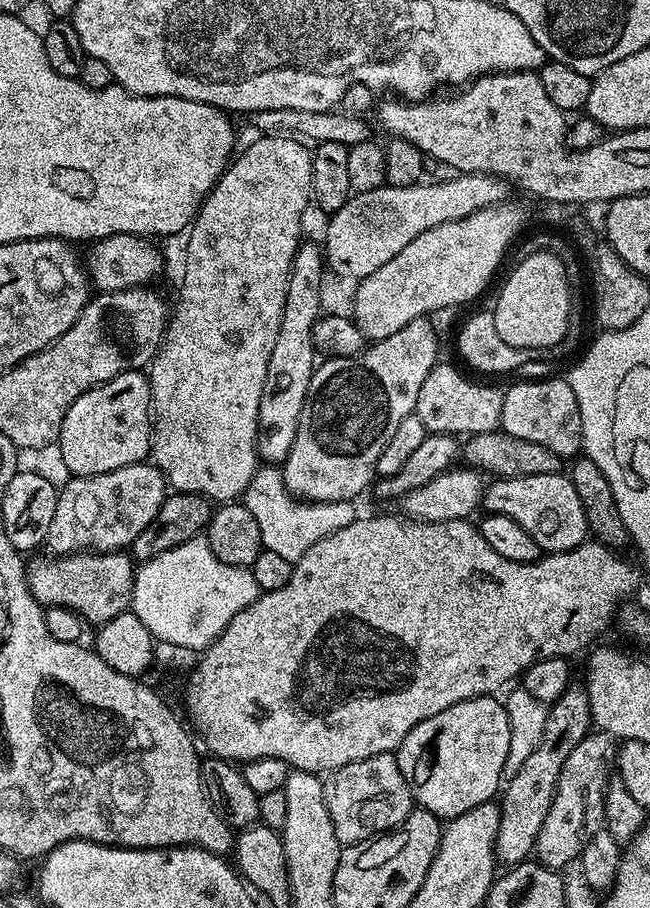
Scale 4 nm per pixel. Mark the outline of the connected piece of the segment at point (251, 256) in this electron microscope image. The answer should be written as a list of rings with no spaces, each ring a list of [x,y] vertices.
[[[281,136],[255,137],[257,140],[237,155],[225,168],[220,181],[210,190],[204,205],[196,213],[196,219],[187,229],[188,245],[184,248],[184,285],[180,288],[180,297],[170,312],[168,327],[164,330],[164,341],[150,365],[150,383],[152,386],[152,451],[151,463],[164,475],[167,487],[178,492],[189,492],[206,496],[213,502],[236,502],[243,497],[244,491],[256,477],[258,457],[256,439],[258,438],[258,402],[266,386],[266,366],[270,366],[270,354],[274,350],[274,338],[278,338],[278,326],[282,322],[282,310],[286,302],[286,290],[290,282],[290,270],[294,254],[300,248],[300,223],[304,220],[304,211],[312,200],[312,153],[301,141]]]

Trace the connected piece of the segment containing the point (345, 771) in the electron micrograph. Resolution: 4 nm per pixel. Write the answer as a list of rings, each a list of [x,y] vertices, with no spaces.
[[[391,752],[374,754],[358,762],[334,768],[323,777],[326,810],[334,822],[334,834],[341,845],[361,844],[386,832],[391,832],[412,813],[412,791]]]

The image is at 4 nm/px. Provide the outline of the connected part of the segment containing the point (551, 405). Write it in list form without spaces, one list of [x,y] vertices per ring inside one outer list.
[[[567,379],[532,380],[529,384],[512,384],[503,389],[502,418],[500,428],[506,434],[514,434],[514,438],[523,438],[525,442],[534,442],[538,446],[546,446],[546,450],[554,450],[561,458],[576,458],[581,455],[584,439],[582,438],[582,414],[578,410],[578,398],[574,398],[574,390]]]

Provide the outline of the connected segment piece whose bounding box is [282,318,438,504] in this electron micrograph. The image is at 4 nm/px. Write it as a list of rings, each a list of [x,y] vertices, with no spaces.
[[[421,318],[402,326],[398,334],[371,343],[357,356],[325,359],[310,378],[306,402],[298,418],[298,434],[290,454],[282,465],[284,485],[290,495],[313,504],[318,502],[355,501],[364,491],[369,491],[376,476],[376,463],[390,434],[398,430],[402,418],[413,415],[418,402],[418,390],[426,382],[426,374],[438,363],[436,332],[431,319]]]

